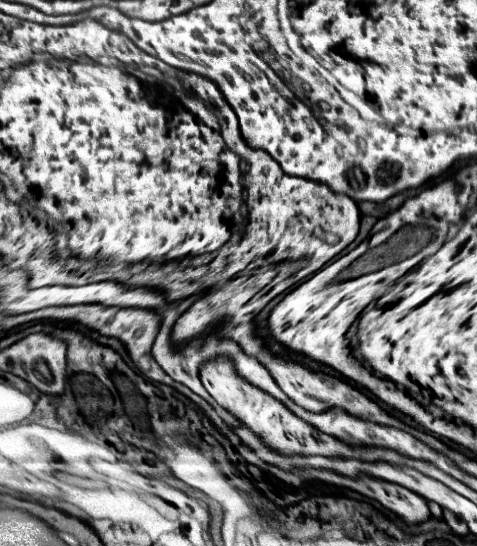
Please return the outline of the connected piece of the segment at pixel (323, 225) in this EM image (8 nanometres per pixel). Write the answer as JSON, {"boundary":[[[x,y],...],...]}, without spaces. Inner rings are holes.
{"boundary":[[[278,164],[276,168],[246,168],[244,182],[248,192],[246,202],[250,208],[248,226],[238,240],[242,242],[242,260],[232,260],[232,266],[226,266],[225,271],[229,271],[229,279],[244,270],[258,268],[264,264],[272,266],[280,260],[301,259],[305,263],[305,266],[286,279],[284,284],[280,284],[280,288],[272,288],[268,294],[260,296],[260,306],[266,306],[274,296],[323,268],[358,236],[360,212],[356,202],[348,200],[348,196],[336,196],[334,192],[328,192],[328,188],[324,188],[322,184],[312,184],[312,180],[284,176]],[[278,232],[292,232],[292,236],[284,234],[282,238],[282,234]]]}

